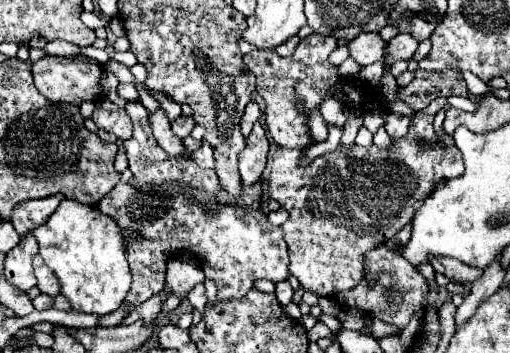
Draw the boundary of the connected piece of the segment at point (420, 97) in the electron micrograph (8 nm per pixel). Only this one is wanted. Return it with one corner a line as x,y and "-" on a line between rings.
417,70
411,84
401,88
401,100
415,112
429,106
439,96
467,96
467,84
461,72
455,70

